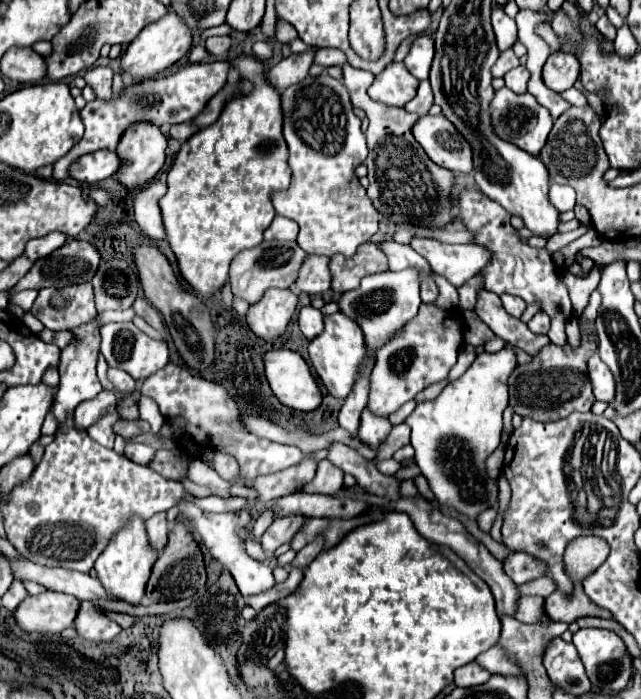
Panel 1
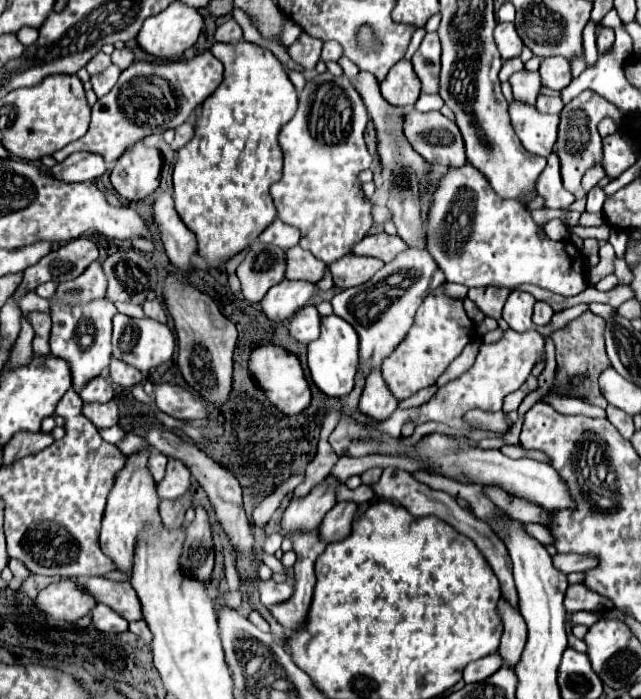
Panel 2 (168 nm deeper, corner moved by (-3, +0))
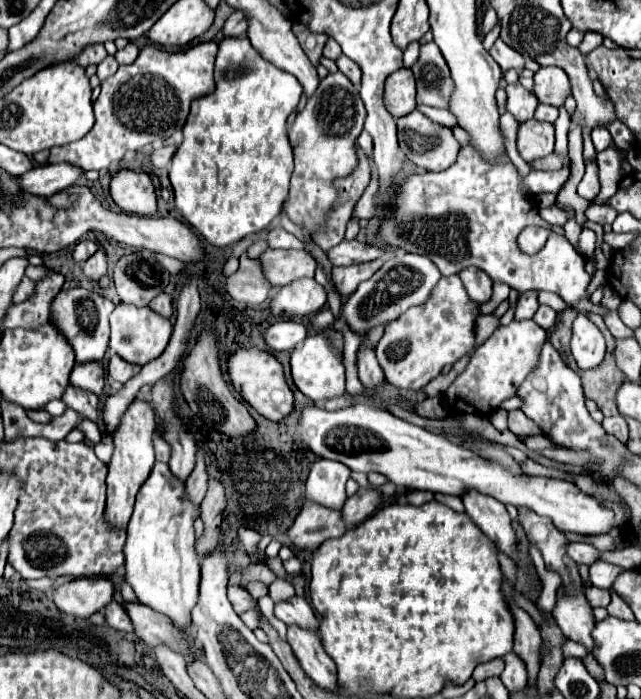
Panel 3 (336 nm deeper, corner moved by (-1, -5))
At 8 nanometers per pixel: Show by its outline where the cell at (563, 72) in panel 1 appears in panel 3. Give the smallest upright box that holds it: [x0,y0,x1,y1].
[535,67,569,105]

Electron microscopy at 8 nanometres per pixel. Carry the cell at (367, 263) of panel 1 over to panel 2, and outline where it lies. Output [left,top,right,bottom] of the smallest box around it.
[329,254,383,288]

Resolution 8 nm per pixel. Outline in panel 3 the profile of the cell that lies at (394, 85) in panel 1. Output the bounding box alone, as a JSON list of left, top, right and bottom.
[383,67,415,117]

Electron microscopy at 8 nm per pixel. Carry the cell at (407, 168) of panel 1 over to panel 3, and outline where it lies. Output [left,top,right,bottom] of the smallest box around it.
[337,55,361,87]

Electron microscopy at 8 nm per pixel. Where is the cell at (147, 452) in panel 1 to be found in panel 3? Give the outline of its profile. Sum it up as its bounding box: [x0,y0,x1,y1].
[123,461,201,643]

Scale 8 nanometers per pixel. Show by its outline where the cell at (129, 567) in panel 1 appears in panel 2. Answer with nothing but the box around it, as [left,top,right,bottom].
[101,450,161,574]

